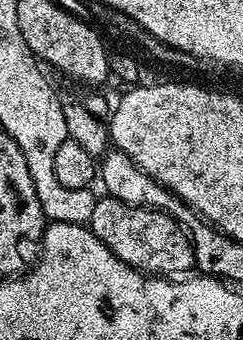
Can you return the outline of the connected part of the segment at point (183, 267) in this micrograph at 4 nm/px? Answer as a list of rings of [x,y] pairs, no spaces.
[[[105,194],[95,202],[95,211],[87,225],[94,234],[127,266],[137,272],[162,278],[177,278],[194,271],[193,244],[187,234],[167,213],[157,208],[127,206],[119,198]]]

